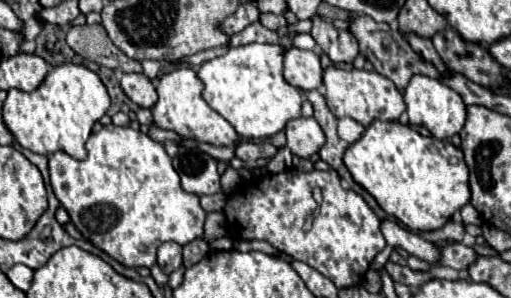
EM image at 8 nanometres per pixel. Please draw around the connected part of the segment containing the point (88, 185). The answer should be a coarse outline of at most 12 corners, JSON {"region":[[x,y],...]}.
{"region":[[111,123],[85,161],[49,157],[93,245],[153,267],[203,235],[163,143]]}

